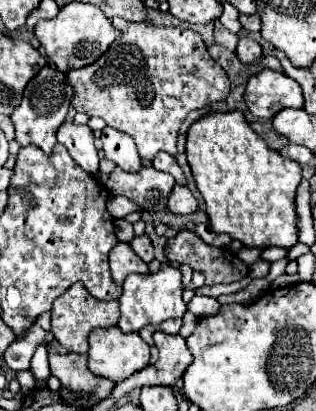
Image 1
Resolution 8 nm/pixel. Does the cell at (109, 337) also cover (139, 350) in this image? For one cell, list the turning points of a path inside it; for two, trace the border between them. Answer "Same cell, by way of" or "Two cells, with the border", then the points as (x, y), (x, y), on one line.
Same cell, by way of (119, 338)

